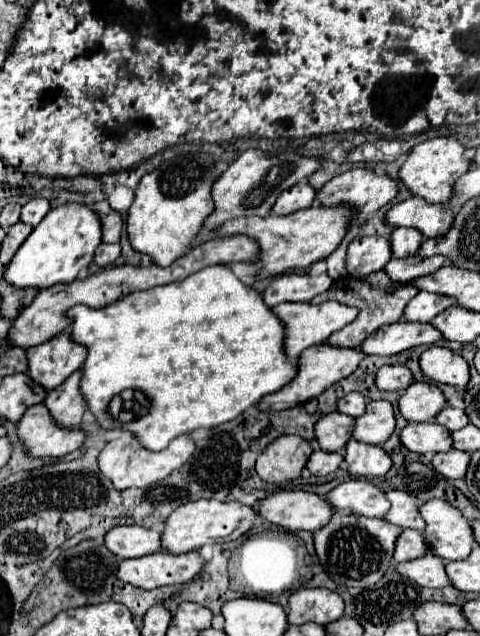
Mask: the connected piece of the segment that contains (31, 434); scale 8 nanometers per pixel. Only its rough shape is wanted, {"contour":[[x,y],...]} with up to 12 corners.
{"contour":[[46,404],[18,422],[32,456],[62,458],[86,442],[82,428],[54,424]]}

